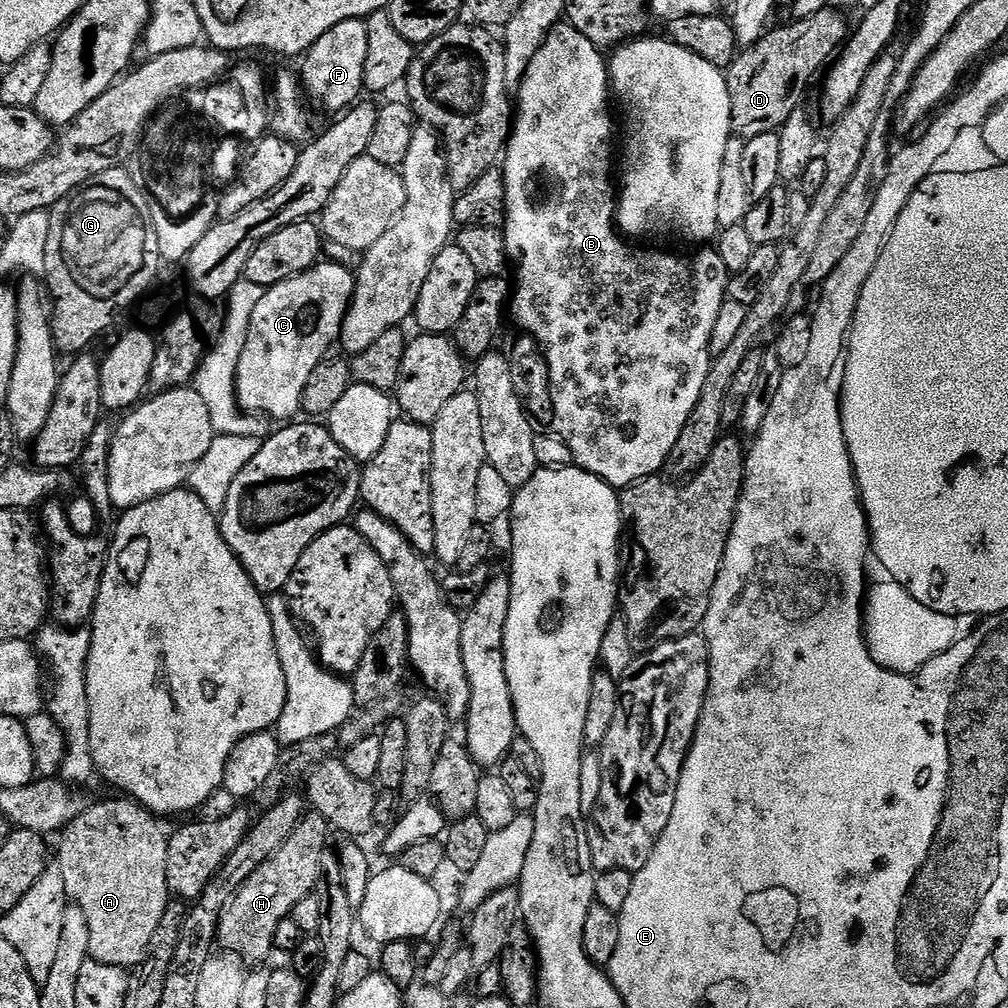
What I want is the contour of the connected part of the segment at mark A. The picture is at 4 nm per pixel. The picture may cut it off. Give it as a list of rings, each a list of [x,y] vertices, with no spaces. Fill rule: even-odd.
[[[131,798],[120,799],[124,800],[89,803],[84,813],[68,823],[59,837],[58,867],[62,882],[66,882],[69,901],[86,914],[86,926],[90,926],[89,957],[103,964],[131,970],[147,956],[150,938],[154,938],[154,930],[158,930],[158,922],[162,922],[162,914],[170,899],[166,878],[169,833],[160,829],[161,821],[147,808]]]

